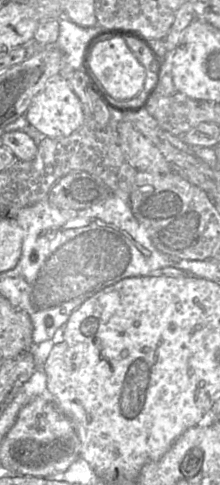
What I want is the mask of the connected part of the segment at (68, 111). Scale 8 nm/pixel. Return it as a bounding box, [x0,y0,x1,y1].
[24,74,83,138]

